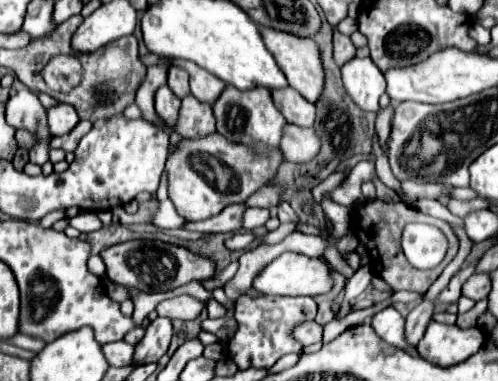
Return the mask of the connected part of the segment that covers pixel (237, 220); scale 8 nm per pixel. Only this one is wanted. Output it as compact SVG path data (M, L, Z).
M244 203L228 205L220 215L204 221L192 221L186 225L186 229L200 233L236 233L242 229L242 215L246 209L248 207Z

